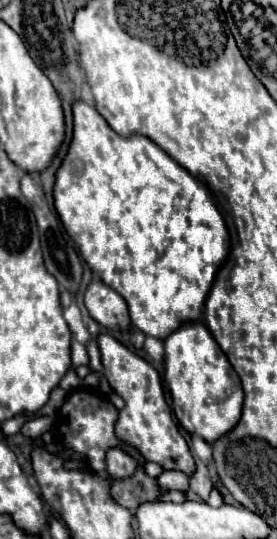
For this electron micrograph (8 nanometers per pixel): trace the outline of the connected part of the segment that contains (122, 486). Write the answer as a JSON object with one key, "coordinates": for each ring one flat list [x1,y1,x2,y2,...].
{"coordinates":[[140,462,140,466,136,468,136,474,130,480,114,480,112,488,110,488,112,500,116,504,128,508,130,512,136,510,136,506,140,506,140,502,154,500,160,494,162,494,162,490,156,488,156,480,146,478,142,474,142,462]]}

